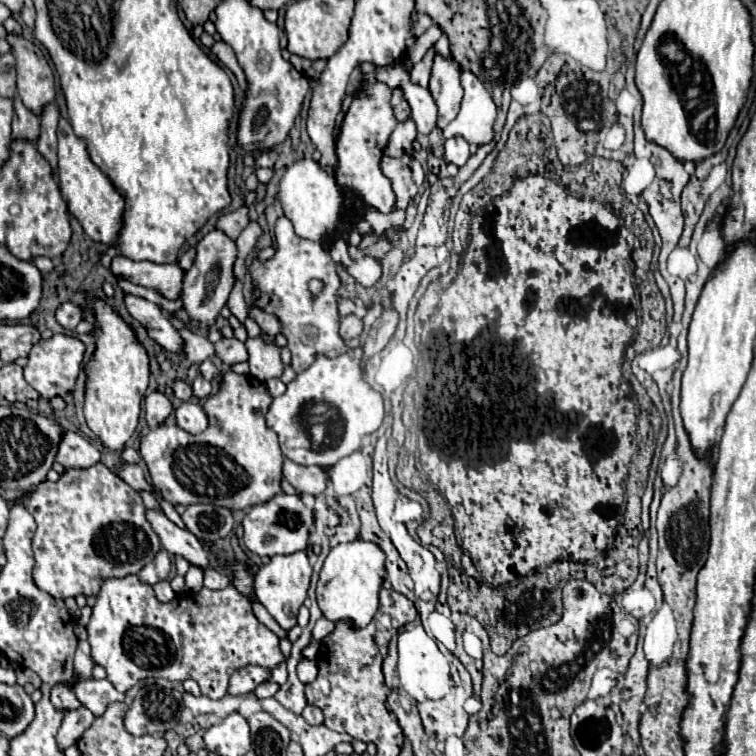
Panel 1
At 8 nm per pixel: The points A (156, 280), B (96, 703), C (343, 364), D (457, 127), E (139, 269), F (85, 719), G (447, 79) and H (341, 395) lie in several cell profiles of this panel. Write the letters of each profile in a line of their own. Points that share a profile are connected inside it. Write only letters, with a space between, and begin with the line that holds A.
A E
B
C H
D
F
G

